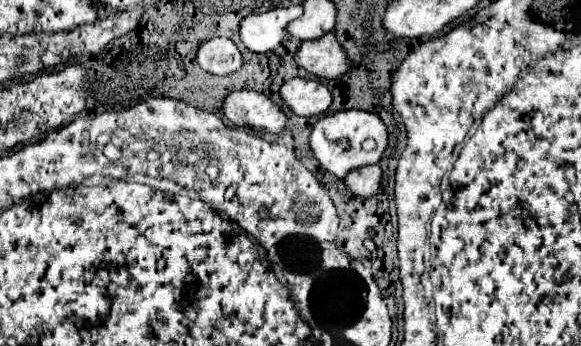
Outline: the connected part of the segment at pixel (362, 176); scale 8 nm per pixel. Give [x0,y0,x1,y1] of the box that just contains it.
[344,165,382,197]

